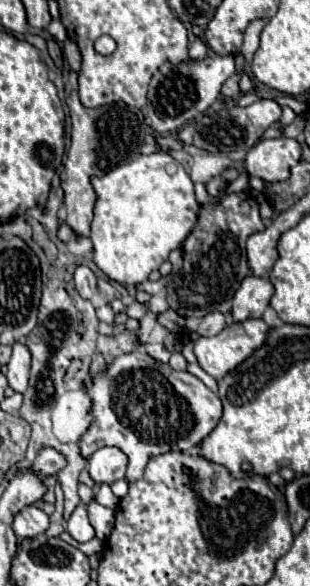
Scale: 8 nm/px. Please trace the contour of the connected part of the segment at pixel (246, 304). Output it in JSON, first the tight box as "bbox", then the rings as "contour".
{"bbox":[232,275,272,321],"contour":[[[248,275],[234,295],[232,317],[236,321],[262,317],[262,313],[270,303],[270,297],[272,297],[272,283],[268,281],[268,277]]]}

